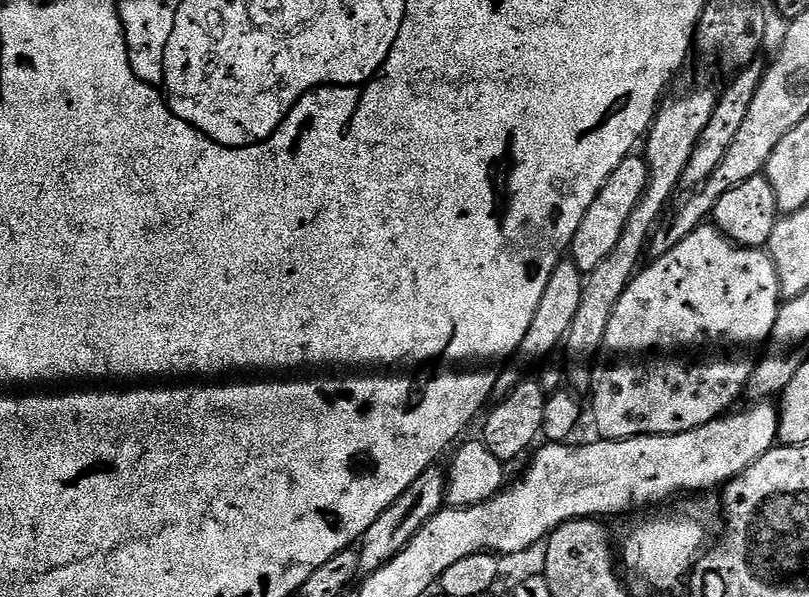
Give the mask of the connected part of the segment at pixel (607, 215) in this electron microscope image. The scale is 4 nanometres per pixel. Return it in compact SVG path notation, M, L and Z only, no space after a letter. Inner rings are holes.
M633 154L626 157L618 166L618 170L610 174L598 198L590 202L590 210L586 210L582 226L578 226L570 249L570 259L578 266L580 272L585 274L592 272L594 266L598 266L598 262L602 262L602 258L606 258L606 254L610 254L610 250L618 246L618 238L622 238L622 230L626 230L626 221L630 219L630 210L638 206L640 195L648 185L647 163L641 157L639 160L638 156Z

